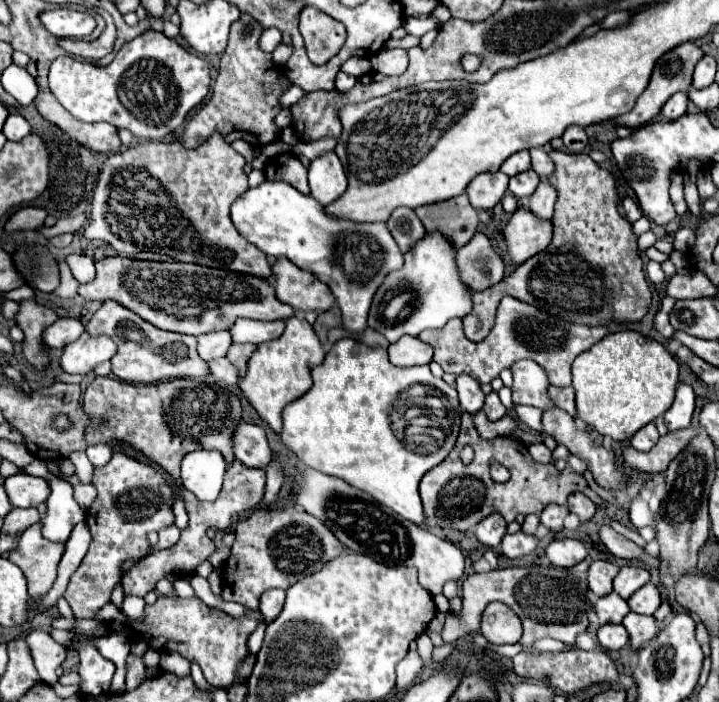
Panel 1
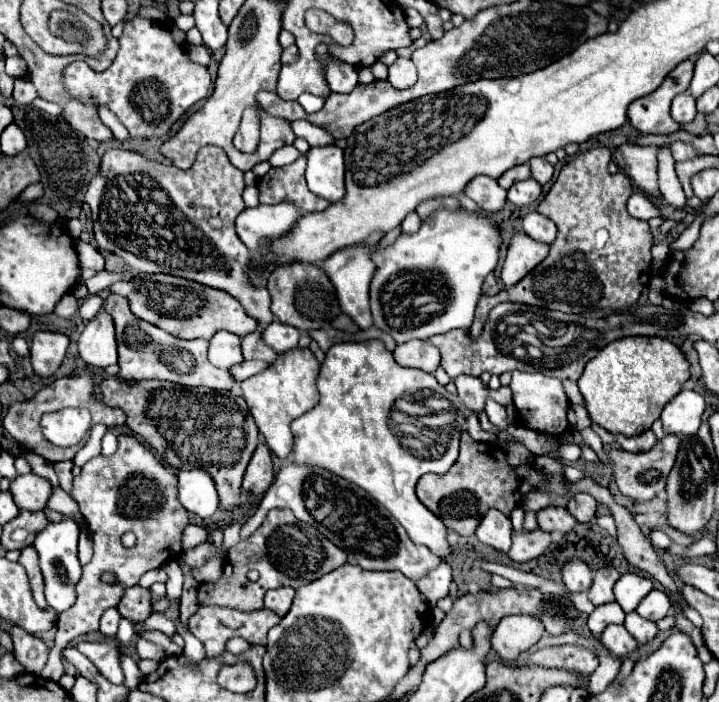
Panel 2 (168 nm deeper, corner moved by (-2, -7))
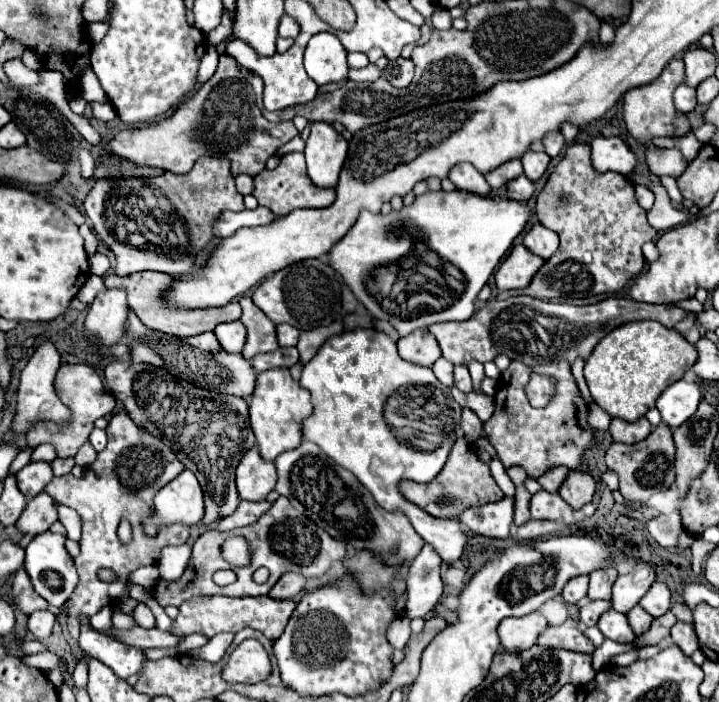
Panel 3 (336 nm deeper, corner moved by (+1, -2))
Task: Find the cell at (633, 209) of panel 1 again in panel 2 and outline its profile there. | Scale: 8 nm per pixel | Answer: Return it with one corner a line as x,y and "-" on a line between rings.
633,192
629,202
627,202
627,208
629,208
629,214
633,218
641,218
641,220
649,220
653,216
659,216
659,208
649,200
649,196
641,194
641,192

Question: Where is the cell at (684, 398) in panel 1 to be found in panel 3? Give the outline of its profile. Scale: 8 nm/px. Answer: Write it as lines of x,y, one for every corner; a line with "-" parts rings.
684,379
668,385
656,401
656,409
662,415
662,421
672,429
680,427
688,421
700,403
700,387
698,383
686,383

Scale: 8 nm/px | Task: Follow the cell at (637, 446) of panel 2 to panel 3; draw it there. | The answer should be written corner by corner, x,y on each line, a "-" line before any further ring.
616,417
610,421
610,435
614,441
620,441
620,443
638,443
650,431
652,431
652,425
648,423
646,417
640,417
634,423
628,423
628,421
616,419

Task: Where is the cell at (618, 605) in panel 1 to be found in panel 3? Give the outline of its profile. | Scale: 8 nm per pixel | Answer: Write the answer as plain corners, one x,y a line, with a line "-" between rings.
590,601
588,605
584,605
580,609
580,621
586,625
586,627
594,627
600,619
600,615
610,609
612,603
610,601

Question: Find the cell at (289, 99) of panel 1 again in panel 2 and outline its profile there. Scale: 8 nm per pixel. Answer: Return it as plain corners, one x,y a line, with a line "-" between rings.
305,92
305,94
301,94
297,100
299,100
299,104
301,104
307,112
315,112
315,110
319,110
319,108
323,106
323,102
325,102
323,98
317,98
317,96
307,94
307,92

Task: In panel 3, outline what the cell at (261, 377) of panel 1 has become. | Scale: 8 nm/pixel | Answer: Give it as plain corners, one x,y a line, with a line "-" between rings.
272,369
258,375
256,389
250,397
250,427
256,435
260,455
266,461
274,461
280,453
296,449
302,443
300,423
312,415
310,391
302,389
294,381
288,369

